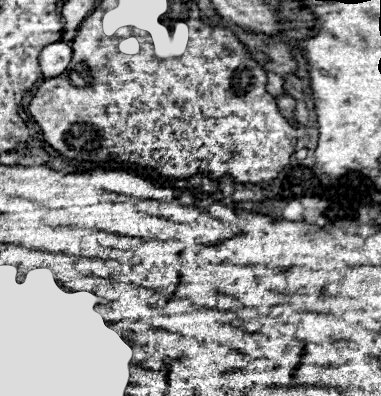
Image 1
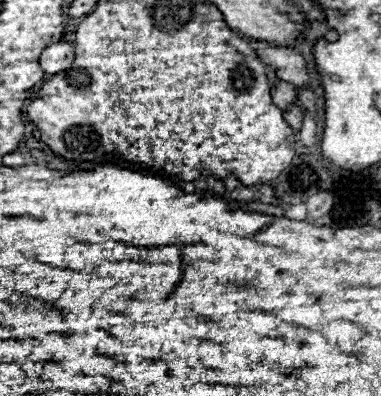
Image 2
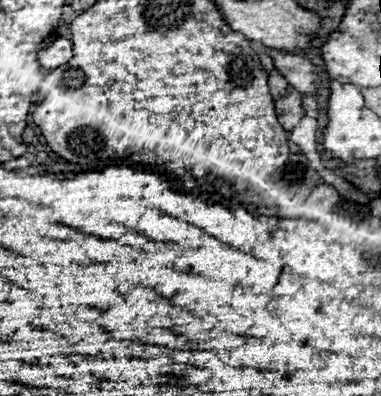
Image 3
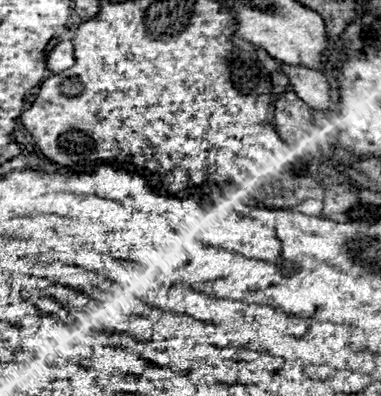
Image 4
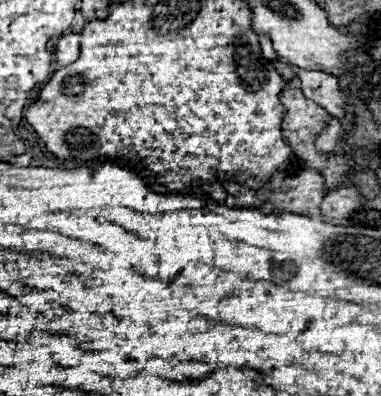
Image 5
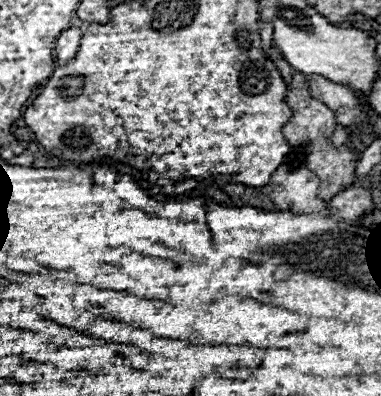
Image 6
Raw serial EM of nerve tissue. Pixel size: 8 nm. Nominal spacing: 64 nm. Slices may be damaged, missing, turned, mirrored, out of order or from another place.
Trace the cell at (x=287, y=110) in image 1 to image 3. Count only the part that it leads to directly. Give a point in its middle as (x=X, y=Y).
(x=278, y=83)

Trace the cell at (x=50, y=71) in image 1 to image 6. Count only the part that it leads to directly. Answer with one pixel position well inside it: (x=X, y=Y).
(x=67, y=47)

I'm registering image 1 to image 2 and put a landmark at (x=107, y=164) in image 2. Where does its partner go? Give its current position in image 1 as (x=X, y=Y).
(x=107, y=164)

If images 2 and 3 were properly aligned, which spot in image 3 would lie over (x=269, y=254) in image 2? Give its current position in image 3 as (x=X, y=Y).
(x=274, y=257)

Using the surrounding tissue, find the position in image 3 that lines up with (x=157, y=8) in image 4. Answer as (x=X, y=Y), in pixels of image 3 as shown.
(x=157, y=1)

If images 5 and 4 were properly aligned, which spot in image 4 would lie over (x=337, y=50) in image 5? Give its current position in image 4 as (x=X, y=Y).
(x=332, y=54)

